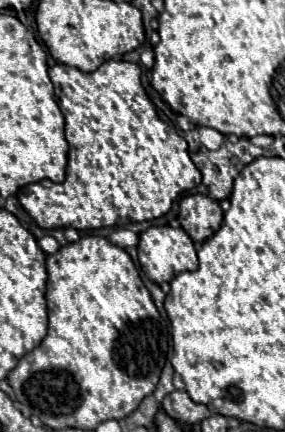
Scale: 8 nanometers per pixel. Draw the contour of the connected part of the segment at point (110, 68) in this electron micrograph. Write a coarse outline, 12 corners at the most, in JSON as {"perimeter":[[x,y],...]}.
{"perimeter":[[138,64],[48,70],[64,182],[18,190],[40,228],[154,220],[196,188]]}

